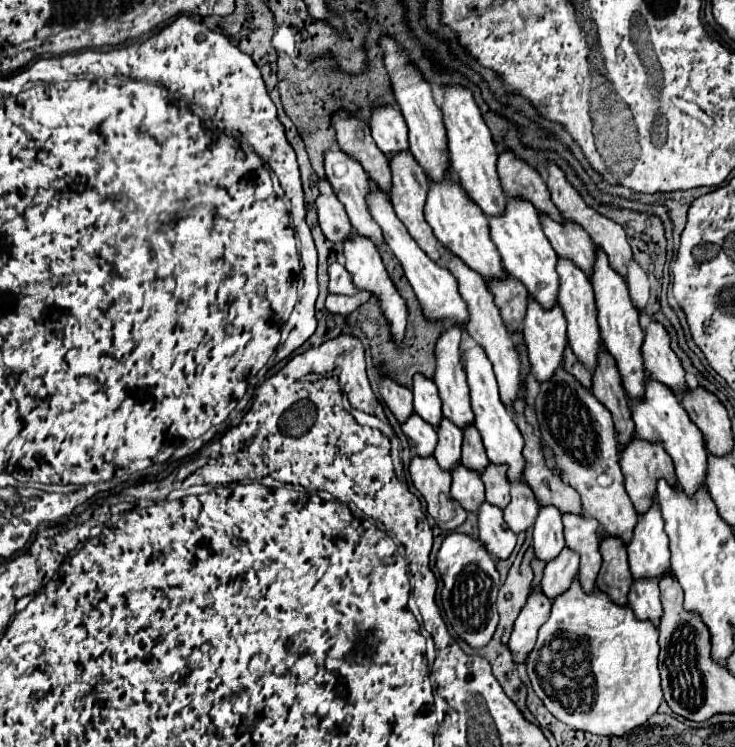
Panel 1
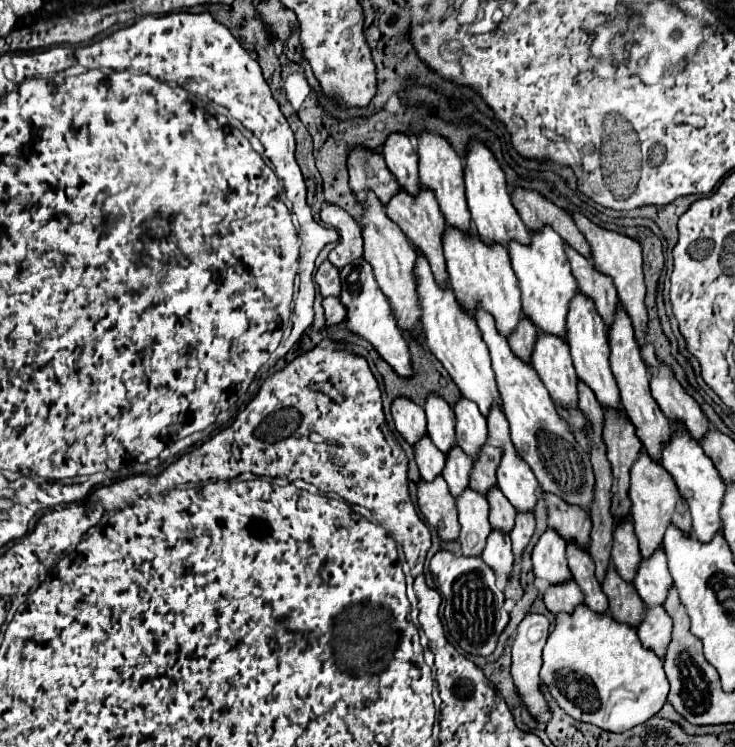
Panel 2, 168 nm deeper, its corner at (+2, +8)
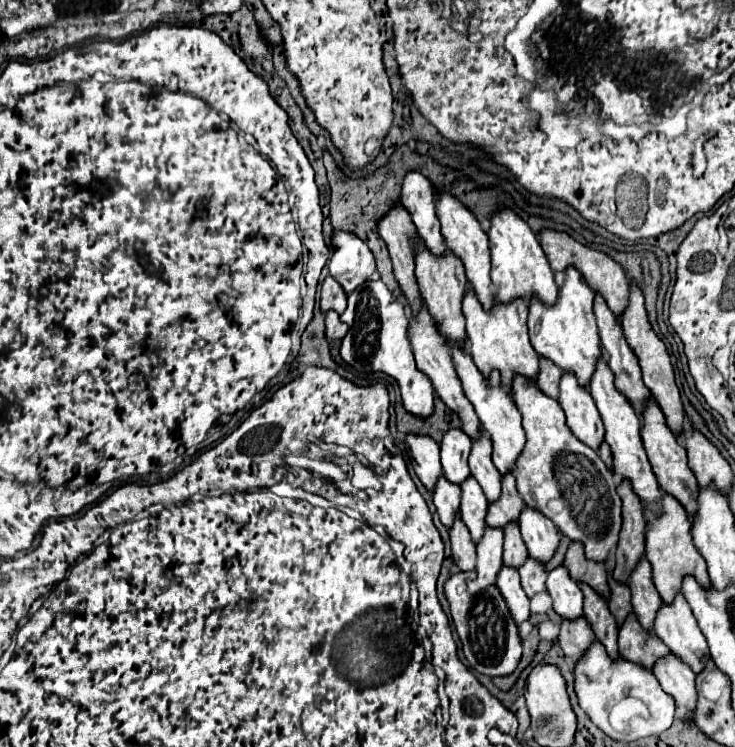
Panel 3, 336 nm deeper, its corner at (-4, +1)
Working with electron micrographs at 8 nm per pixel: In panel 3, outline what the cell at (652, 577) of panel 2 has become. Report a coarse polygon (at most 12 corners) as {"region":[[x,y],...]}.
{"region":[[681,593],[663,605],[655,635],[695,675],[711,653]]}

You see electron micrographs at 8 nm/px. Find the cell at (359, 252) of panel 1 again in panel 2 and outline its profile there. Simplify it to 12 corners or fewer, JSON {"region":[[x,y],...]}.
{"region":[[369,262],[341,270],[347,328],[409,374],[405,334]]}

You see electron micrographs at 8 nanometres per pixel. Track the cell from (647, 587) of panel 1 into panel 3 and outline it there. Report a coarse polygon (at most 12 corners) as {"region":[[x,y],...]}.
{"region":[[675,655],[659,659],[653,675],[673,697],[677,717],[693,723],[695,673]]}

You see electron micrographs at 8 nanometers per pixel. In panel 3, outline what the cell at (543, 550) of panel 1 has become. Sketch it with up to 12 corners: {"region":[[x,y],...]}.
{"region":[[567,569],[549,571],[547,591],[561,619],[583,617],[583,593]]}

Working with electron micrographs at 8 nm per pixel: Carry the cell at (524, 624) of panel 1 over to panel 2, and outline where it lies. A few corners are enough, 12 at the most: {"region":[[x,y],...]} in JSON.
{"region":[[527,614],[511,648],[511,674],[529,712],[545,722],[539,694],[543,614]]}

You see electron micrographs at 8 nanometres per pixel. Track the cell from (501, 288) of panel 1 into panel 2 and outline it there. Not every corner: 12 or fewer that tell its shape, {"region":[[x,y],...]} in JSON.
{"region":[[523,314],[509,334],[511,350],[529,362],[537,338],[535,324]]}

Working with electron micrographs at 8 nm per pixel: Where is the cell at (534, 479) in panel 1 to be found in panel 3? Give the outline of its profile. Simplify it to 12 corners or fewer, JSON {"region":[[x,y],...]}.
{"region":[[571,543],[563,565],[571,579],[593,587],[605,601],[611,589],[605,565],[587,561]]}

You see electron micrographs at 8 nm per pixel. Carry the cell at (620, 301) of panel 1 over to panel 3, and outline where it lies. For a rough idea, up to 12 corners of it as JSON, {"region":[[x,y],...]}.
{"region":[[647,401],[641,439],[661,491],[689,519],[697,515],[695,475],[663,413]]}

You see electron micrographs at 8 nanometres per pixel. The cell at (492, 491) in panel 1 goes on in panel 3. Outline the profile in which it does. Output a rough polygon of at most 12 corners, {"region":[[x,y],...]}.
{"region":[[519,527],[505,531],[503,565],[519,569],[529,553]]}

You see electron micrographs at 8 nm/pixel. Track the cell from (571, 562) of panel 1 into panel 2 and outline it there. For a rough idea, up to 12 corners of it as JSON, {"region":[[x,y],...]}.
{"region":[[575,578],[549,584],[543,592],[547,610],[569,612],[581,604]]}

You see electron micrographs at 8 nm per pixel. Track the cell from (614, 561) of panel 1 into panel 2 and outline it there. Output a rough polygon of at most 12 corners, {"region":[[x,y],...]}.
{"region":[[613,564],[601,588],[615,620],[637,626],[643,614],[641,596]]}

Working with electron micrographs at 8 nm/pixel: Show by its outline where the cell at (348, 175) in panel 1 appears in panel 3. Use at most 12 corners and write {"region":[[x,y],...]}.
{"region":[[427,307],[411,319],[419,369],[475,441],[479,419],[467,401],[445,337]]}

